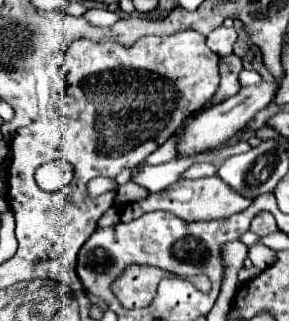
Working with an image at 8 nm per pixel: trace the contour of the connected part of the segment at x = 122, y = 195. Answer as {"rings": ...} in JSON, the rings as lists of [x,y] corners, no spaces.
{"rings":[[[126,182],[124,186],[120,186],[116,190],[116,202],[118,204],[128,204],[128,202],[134,202],[134,200],[142,200],[146,198],[150,192],[146,188],[142,188],[140,184],[136,182]]]}

